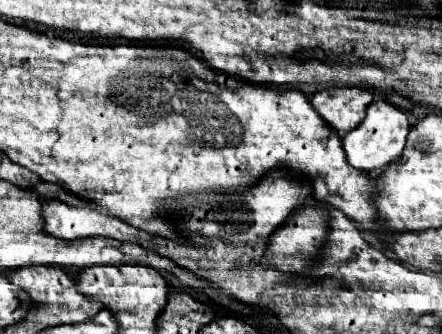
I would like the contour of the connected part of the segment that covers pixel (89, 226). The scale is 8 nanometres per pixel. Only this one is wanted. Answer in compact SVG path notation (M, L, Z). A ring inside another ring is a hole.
M56 197L40 201L42 201L42 219L44 219L42 229L48 235L64 241L102 235L98 229L102 225L104 231L104 215L94 213L94 209L74 207Z

